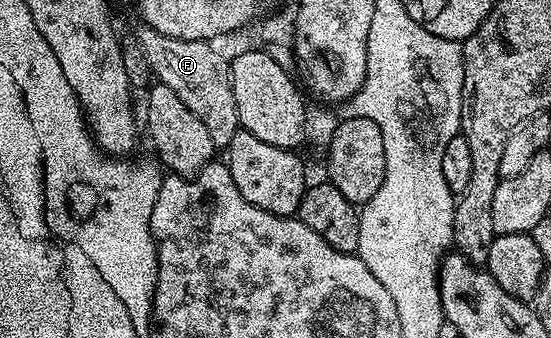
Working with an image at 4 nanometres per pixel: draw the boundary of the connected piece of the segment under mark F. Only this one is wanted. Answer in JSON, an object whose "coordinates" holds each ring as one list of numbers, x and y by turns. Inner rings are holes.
{"coordinates":[[139,28,138,45,142,48,142,57,146,65,155,73,157,80,176,91,184,107,204,123,215,150,225,150,232,143,232,135,239,131,238,112,236,111,236,95,232,91,230,78,230,61,222,58,214,50,209,41,189,41,188,39,172,39,168,35,160,35,160,31]]}

